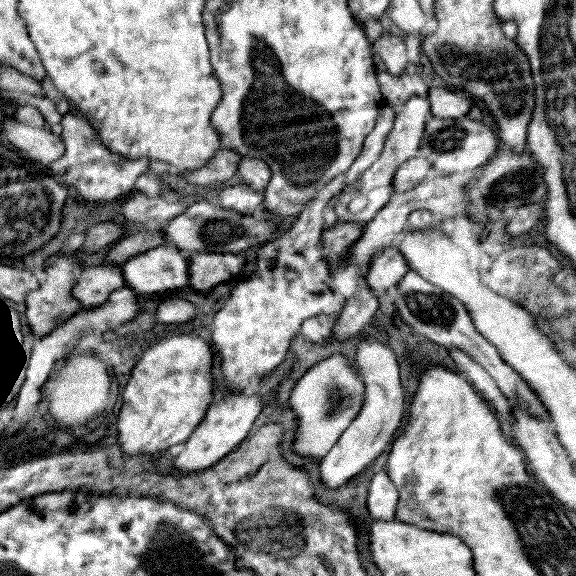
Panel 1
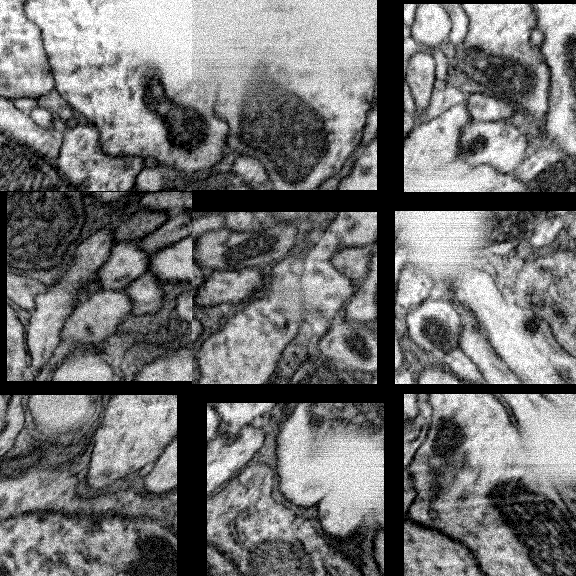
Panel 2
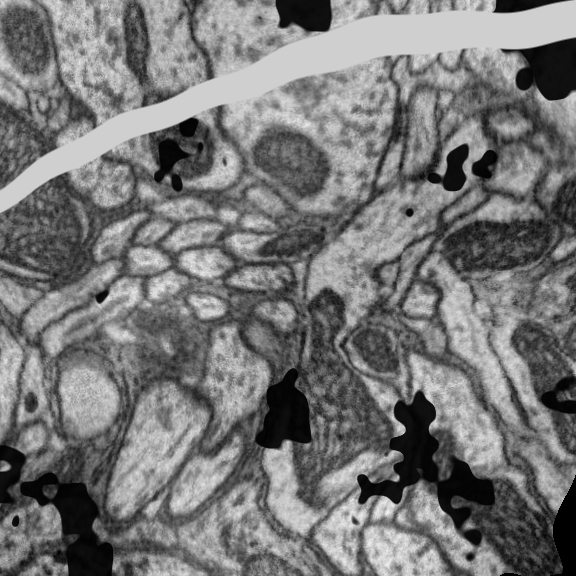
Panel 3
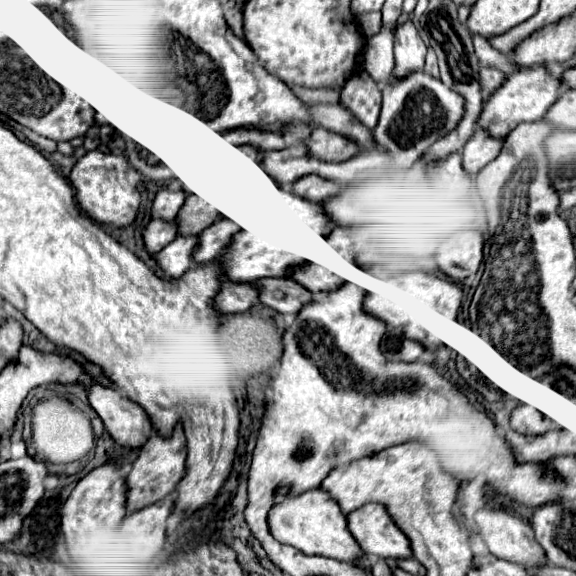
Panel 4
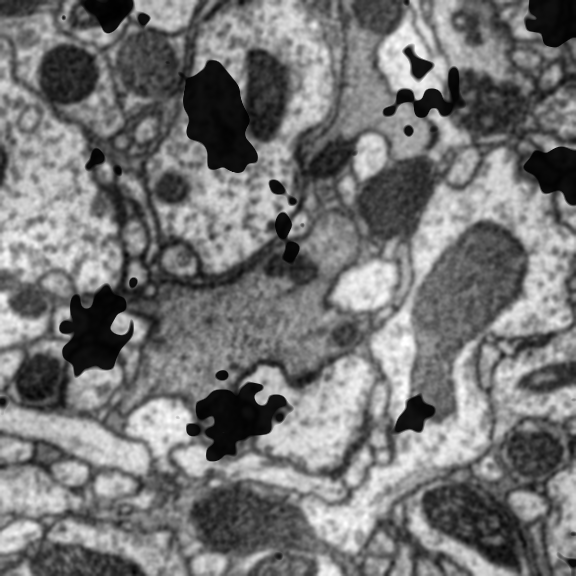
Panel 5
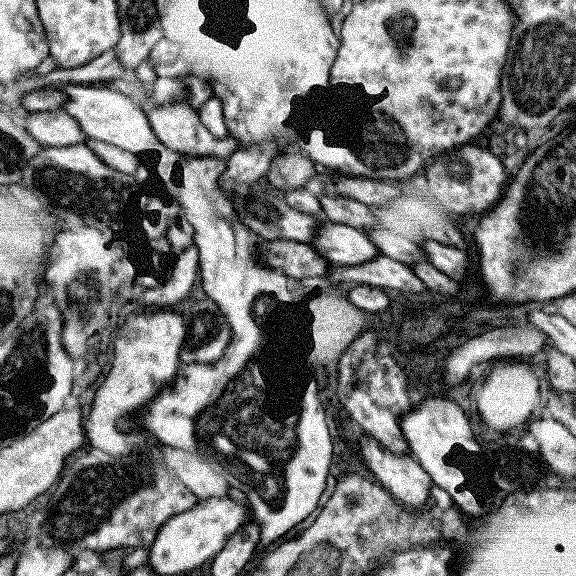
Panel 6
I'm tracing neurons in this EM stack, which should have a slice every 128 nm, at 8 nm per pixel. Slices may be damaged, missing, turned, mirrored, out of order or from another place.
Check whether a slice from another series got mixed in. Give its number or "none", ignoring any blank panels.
5

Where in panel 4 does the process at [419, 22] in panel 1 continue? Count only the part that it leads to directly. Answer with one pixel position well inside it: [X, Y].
[410, 52]

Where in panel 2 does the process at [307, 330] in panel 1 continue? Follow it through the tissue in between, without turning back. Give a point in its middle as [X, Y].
[359, 346]

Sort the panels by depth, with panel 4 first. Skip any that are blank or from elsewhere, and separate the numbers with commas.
4, 6, 3, 2, 1

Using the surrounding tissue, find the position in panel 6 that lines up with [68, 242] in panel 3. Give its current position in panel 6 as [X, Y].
[511, 251]

